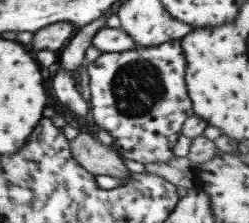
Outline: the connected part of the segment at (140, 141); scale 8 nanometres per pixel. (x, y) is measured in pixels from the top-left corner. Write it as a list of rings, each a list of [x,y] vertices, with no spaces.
[[[168,41],[168,43],[162,43],[160,45],[152,45],[150,47],[137,46],[136,49],[129,49],[128,51],[120,51],[118,53],[101,53],[94,61],[87,62],[86,64],[87,74],[89,77],[89,119],[94,121],[94,123],[103,129],[108,131],[110,137],[113,139],[112,147],[115,152],[123,159],[132,159],[132,161],[137,161],[138,163],[164,163],[168,161],[173,156],[172,148],[181,135],[181,125],[183,121],[193,114],[193,109],[191,108],[191,101],[189,100],[187,89],[185,88],[185,81],[182,79],[184,75],[184,67],[186,67],[186,61],[184,61],[184,55],[180,51],[180,43],[178,41]]]

